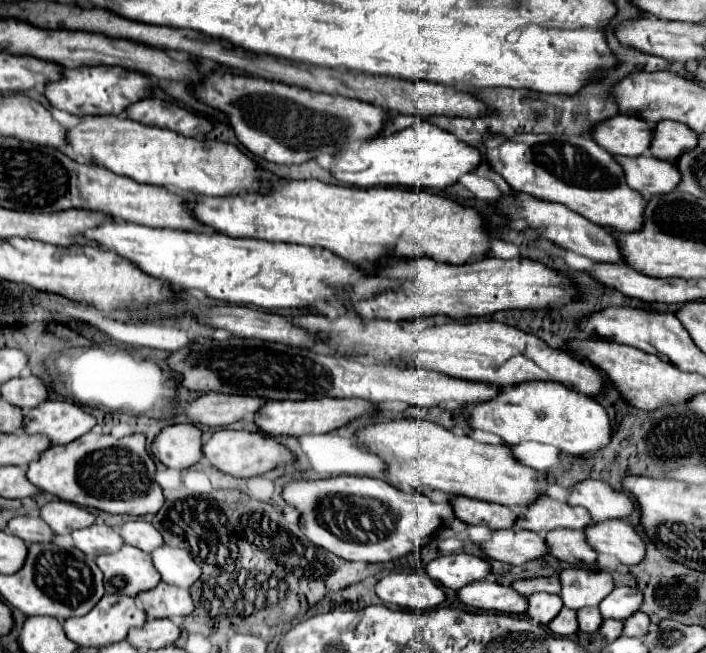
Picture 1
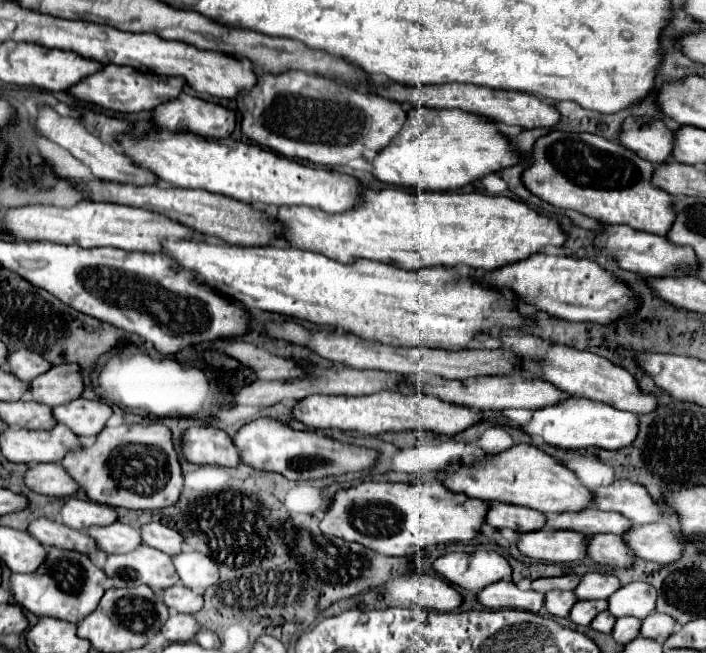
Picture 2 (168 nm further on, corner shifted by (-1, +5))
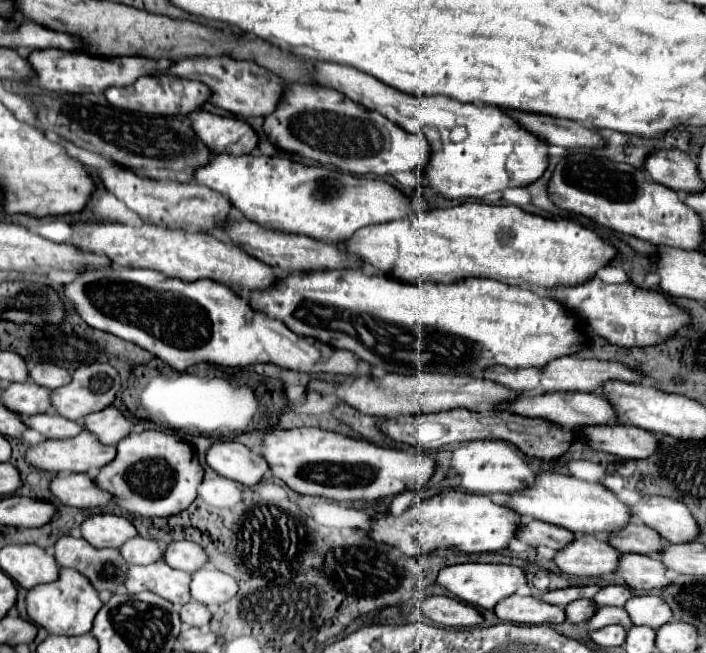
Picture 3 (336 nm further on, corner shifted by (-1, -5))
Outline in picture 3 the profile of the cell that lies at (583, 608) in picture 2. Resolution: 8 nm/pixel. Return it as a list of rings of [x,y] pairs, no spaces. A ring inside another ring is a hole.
[[[601,606],[597,610],[597,614],[589,620],[589,624],[591,624],[591,630],[597,630],[597,628],[603,628],[609,624],[619,624],[623,628],[633,626],[629,614],[625,614],[625,608],[613,608],[613,606]]]

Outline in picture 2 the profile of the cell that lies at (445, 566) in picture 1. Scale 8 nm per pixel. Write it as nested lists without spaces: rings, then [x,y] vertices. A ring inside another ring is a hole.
[[[451,552],[433,562],[433,568],[453,586],[479,592],[483,586],[511,578],[509,562],[497,552]]]

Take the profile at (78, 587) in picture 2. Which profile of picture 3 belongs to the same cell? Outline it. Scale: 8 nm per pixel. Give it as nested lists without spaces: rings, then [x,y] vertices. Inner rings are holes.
[[[61,568],[61,576],[57,582],[35,586],[27,592],[27,612],[31,620],[39,626],[43,626],[49,634],[85,634],[93,626],[93,618],[97,616],[97,610],[101,610],[103,602],[99,600],[97,590],[91,586],[91,582],[71,568]]]

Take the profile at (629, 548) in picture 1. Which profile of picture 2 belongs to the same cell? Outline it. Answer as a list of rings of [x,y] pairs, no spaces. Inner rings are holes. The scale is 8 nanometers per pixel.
[[[667,518],[655,524],[633,526],[633,532],[625,532],[623,540],[627,540],[627,546],[633,556],[659,564],[669,564],[677,560],[685,546],[681,536],[671,530]]]

